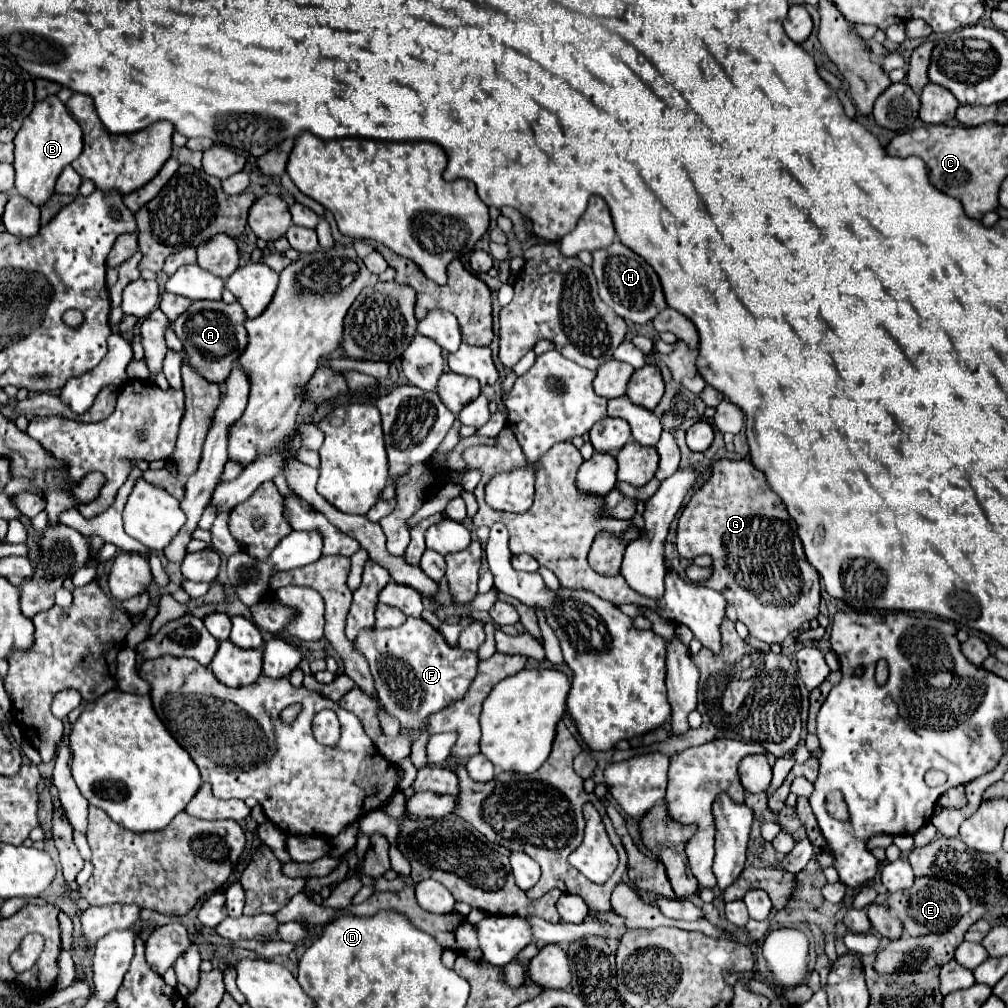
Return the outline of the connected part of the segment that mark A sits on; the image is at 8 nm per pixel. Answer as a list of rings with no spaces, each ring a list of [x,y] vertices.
[[[193,301],[191,307],[173,321],[173,331],[183,343],[187,363],[207,381],[223,383],[235,365],[235,357],[247,347],[247,331],[243,329],[245,319],[245,311],[239,303]]]

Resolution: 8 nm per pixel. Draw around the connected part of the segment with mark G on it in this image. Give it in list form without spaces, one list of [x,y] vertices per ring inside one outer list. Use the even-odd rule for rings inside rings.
[[[721,459],[713,465],[711,479],[691,497],[677,521],[677,549],[681,557],[693,559],[701,553],[713,557],[713,575],[705,587],[719,591],[737,609],[737,617],[747,625],[749,635],[765,643],[781,643],[791,631],[819,615],[819,573],[809,565],[797,525],[787,513],[783,501],[769,489],[763,473],[749,461]]]

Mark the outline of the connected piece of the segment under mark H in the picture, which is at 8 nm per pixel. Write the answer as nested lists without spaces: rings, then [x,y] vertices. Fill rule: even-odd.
[[[615,241],[607,249],[599,249],[593,253],[593,263],[591,269],[597,277],[599,283],[599,295],[601,299],[623,319],[629,319],[637,325],[643,325],[651,321],[659,311],[667,307],[665,297],[663,297],[663,287],[659,283],[657,273],[653,267],[639,257],[635,251],[625,247],[623,243]]]

